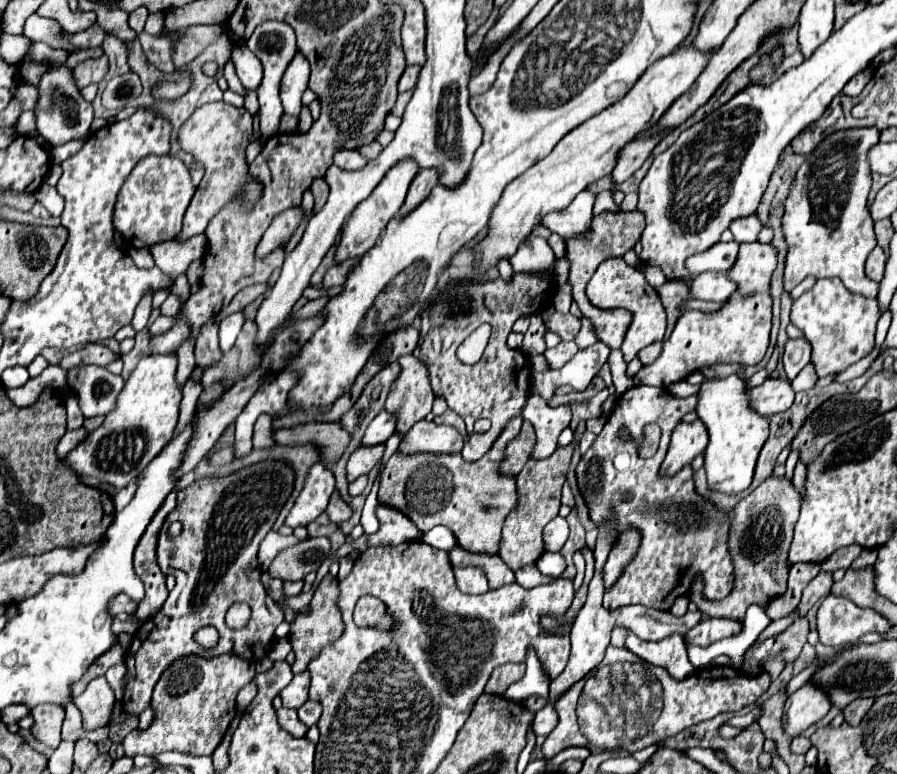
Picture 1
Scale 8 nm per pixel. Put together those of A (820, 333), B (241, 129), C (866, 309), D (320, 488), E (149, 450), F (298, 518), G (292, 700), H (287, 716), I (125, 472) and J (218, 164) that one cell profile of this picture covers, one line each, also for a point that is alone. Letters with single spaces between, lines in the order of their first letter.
A C
B J
D F
E I
G
H

